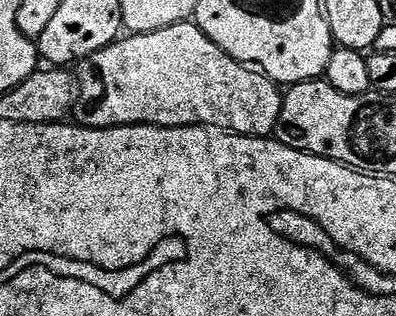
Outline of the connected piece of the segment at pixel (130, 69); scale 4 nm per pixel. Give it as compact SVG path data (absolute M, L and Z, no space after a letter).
M193 21L176 23L146 35L118 38L111 46L76 64L75 78L78 89L75 116L83 127L208 127L235 135L269 137L277 130L283 98L278 84L223 53Z

